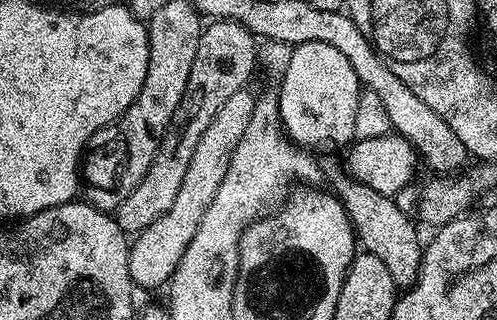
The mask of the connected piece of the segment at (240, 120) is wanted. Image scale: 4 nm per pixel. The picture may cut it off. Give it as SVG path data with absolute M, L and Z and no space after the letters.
M247 87L236 91L216 111L216 119L208 123L208 131L196 143L196 151L192 154L192 163L188 163L188 172L184 175L184 183L180 187L180 195L176 195L176 203L130 241L130 277L135 286L153 291L167 284L176 271L184 251L188 251L188 243L192 243L192 235L196 235L196 227L200 227L200 219L204 219L212 198L224 183L224 175L228 175L228 163L232 163L232 151L240 143L244 130L248 128L248 119L252 119L252 111L256 100L253 88Z

